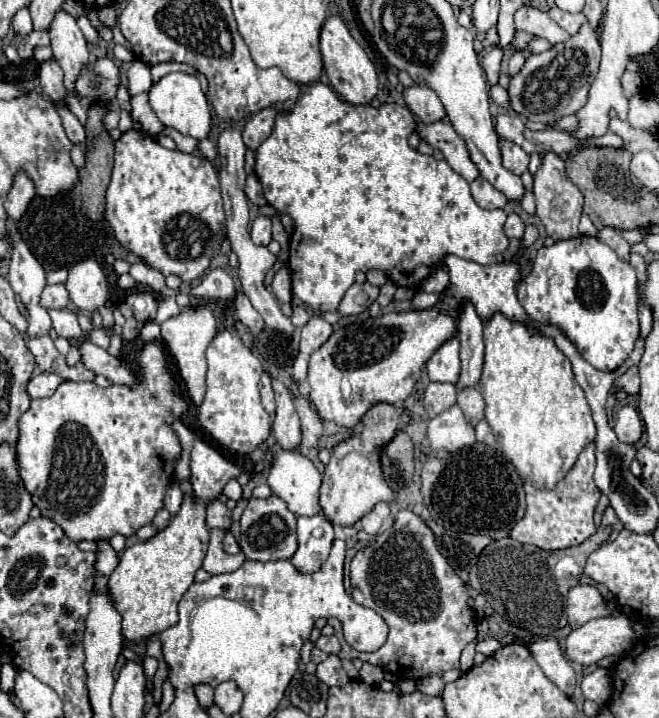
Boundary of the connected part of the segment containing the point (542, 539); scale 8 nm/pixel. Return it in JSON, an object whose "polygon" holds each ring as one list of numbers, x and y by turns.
{"polygon":[[588,444,582,454,578,456,576,466,570,470,570,474,554,488,554,490,538,490,530,486,530,482,524,484,526,488,526,514,524,518,512,528,510,536,524,544,534,544,544,550,562,550,576,544,582,544,588,540,594,532,594,510,600,500,600,490,594,486,592,474,594,474,596,458,594,458,594,444]]}

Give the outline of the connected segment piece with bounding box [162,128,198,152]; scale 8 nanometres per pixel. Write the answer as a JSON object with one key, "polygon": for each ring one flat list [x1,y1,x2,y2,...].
{"polygon":[[164,128,164,132,162,132,162,134,170,136,170,138,176,142,176,148,178,148,178,150,182,150,182,152,194,152,194,150,198,148,198,140,196,140,196,138,192,138,192,136,184,136,184,134,180,134,178,130]]}

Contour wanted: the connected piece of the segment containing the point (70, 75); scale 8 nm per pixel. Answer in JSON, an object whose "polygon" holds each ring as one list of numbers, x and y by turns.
{"polygon":[[60,10,50,26,50,48,54,52,56,62,64,70,66,88,74,94,74,82,80,76,82,66,90,60,88,42,82,38,82,32,76,24,76,18,68,12]]}

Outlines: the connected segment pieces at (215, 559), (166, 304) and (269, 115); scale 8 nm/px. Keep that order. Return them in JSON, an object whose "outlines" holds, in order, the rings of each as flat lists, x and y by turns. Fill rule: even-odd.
{"outlines":[[[212,528,210,530,210,546,208,546,208,552,206,552,206,558,204,558,204,564,202,568,208,572,208,574,224,574,224,572,234,572,238,570,246,556,244,554,226,554,222,550,222,538,226,536,228,530,222,530,222,528]],[[170,290,170,296,162,296,162,306,158,306,158,314,156,314,156,322,162,324,166,318,178,314,180,306,176,304,176,290]],[[268,106,268,108,260,110,258,114,254,114,254,116,246,122,242,136,244,136,244,144,246,144,250,150,256,150,256,148,270,136,270,132,272,132,272,128,274,128,274,120,276,120,278,114,282,114,282,110,278,110,278,108,274,108,274,106]]]}

